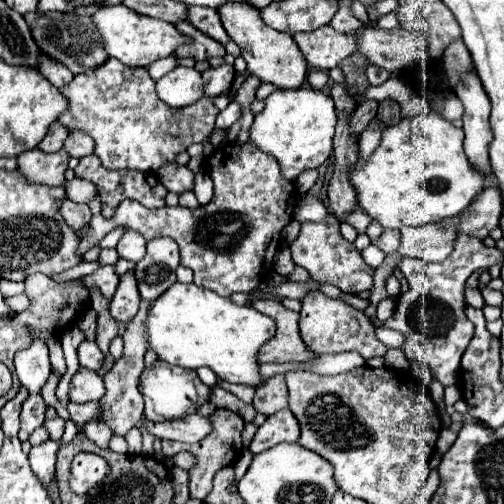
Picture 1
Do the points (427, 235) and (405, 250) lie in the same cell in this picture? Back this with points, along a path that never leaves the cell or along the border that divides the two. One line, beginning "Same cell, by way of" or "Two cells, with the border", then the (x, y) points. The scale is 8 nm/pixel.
Same cell, by way of (414, 237)

